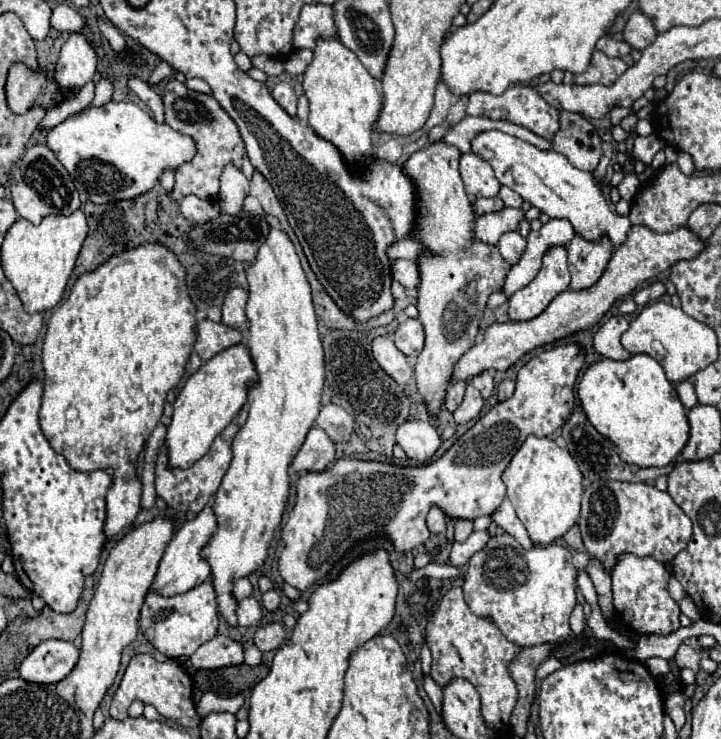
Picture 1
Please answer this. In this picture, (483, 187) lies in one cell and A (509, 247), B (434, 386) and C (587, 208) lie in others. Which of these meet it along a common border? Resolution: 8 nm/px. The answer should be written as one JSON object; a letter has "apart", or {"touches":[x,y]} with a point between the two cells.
{"A":"apart","B":{"touches":[462,180]},"C":{"touches":[488,164]}}

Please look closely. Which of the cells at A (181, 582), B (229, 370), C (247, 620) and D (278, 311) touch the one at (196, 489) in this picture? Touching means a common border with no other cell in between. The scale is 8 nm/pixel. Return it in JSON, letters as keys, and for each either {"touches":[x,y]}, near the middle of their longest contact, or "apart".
{"A":{"touches":[202,507]},"B":{"touches":[193,462]},"C":"apart","D":{"touches":[224,473]}}

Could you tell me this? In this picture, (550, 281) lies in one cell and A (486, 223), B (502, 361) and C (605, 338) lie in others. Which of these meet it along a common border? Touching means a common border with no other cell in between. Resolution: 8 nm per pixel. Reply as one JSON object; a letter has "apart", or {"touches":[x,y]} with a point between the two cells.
{"A":"apart","B":{"touches":[542,311]},"C":"apart"}

